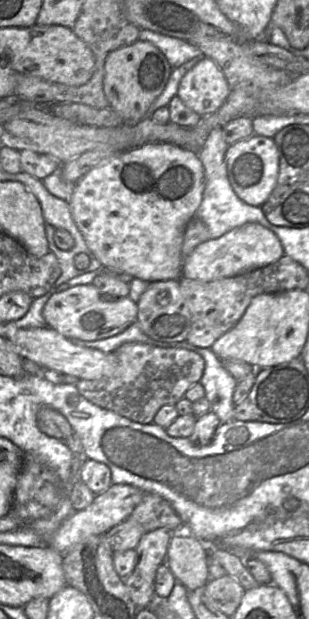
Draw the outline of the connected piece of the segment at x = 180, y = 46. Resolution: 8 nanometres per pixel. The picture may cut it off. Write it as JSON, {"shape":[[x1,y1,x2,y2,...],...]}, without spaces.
{"shape":[[140,29,138,39,150,42,156,46,166,57,172,68,177,68,185,62,202,55,201,50,189,41,166,36,150,30]]}

